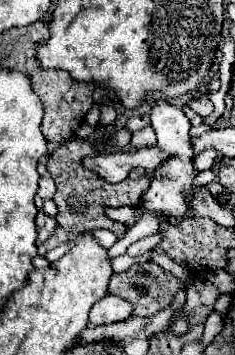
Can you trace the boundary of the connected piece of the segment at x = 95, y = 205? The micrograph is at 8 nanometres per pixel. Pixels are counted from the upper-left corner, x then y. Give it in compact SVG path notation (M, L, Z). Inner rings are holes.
M77 138L77 140L69 140L65 144L61 144L51 156L49 156L49 162L47 162L47 170L51 172L53 180L55 180L55 186L57 186L57 192L55 192L55 204L57 204L57 228L55 228L55 234L49 242L45 242L45 246L51 248L61 244L61 242L67 242L69 240L69 230L97 230L97 228L107 228L111 230L117 238L123 238L125 236L125 226L119 224L119 222L113 222L105 216L105 208L109 206L139 206L141 202L141 196L147 192L149 188L149 176L145 170L141 168L135 168L121 184L109 184L105 182L101 176L97 176L95 172L87 170L83 166L83 158L87 156L95 156L99 154L99 148Z

